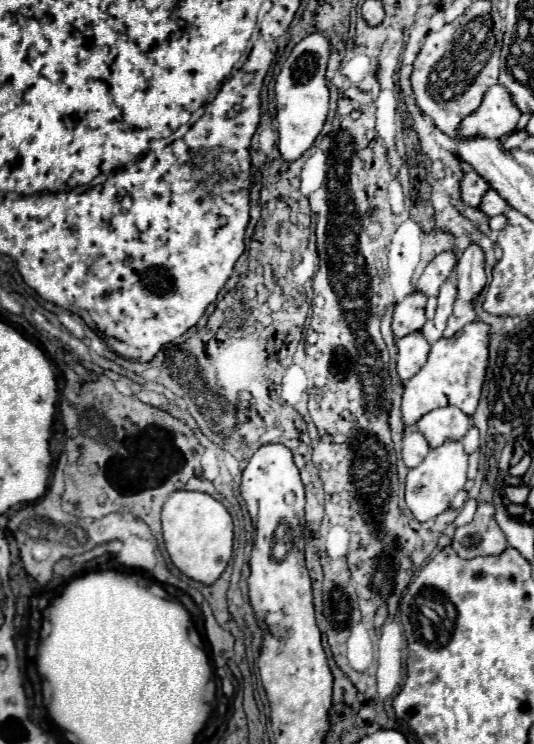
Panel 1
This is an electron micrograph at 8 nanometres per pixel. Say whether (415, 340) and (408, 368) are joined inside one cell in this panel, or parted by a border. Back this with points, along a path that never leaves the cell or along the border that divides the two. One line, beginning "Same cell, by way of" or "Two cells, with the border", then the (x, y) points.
Same cell, by way of (415, 354)

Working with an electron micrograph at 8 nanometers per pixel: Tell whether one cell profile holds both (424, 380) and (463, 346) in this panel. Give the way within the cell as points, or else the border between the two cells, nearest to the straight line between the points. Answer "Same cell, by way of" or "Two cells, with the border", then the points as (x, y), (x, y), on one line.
Same cell, by way of (444, 363)

